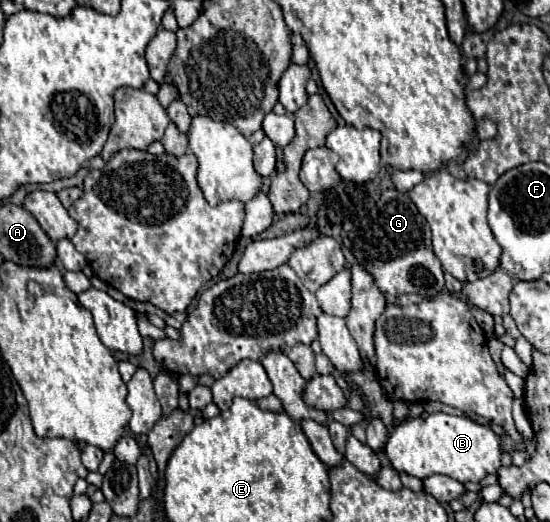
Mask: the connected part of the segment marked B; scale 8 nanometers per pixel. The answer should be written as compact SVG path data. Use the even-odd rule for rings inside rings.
M432 413L426 419L418 417L394 427L386 443L386 457L398 473L404 471L418 479L440 473L460 483L480 483L486 475L500 469L502 439L490 427L478 425L464 415Z

